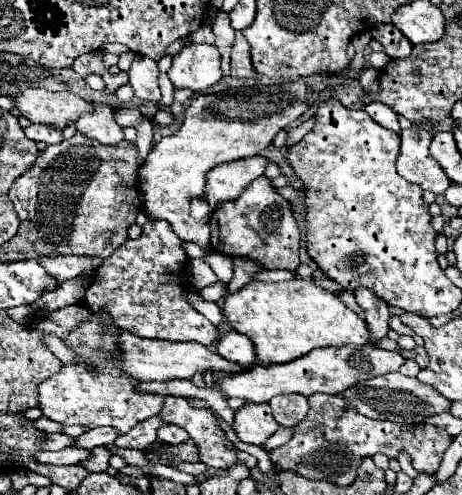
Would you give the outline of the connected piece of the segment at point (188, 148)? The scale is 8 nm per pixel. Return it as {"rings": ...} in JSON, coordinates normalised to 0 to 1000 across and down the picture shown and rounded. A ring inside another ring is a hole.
{"rings":[[[797,67],[771,69],[760,87],[771,113],[732,149],[671,149],[649,162],[623,162],[610,170],[584,174],[541,174],[524,182],[489,182],[476,190],[429,190],[411,218],[394,259],[377,275],[351,279],[316,319],[316,331],[303,347],[316,347],[316,364],[303,368],[303,396],[316,400],[316,424],[346,444],[372,453],[377,469],[394,485],[424,489],[446,513],[455,513],[455,457],[450,444],[420,444],[411,436],[411,404],[437,396],[442,356],[459,335],[481,327],[554,315],[563,303],[584,295],[589,279],[649,238],[675,214],[675,198],[688,198],[697,186],[753,174],[779,158],[788,145],[788,99],[801,87]]]}

